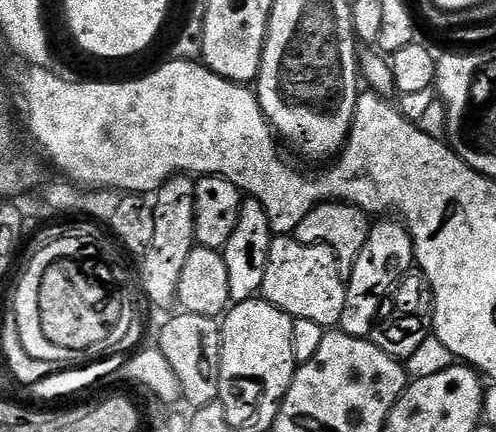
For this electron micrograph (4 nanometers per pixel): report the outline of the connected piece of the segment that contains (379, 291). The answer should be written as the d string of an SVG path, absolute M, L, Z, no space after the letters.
M380 220L373 225L372 231L366 236L366 244L362 244L362 252L358 252L352 270L346 275L346 308L342 312L339 329L355 338L368 338L371 335L386 299L414 266L412 238L408 235L407 226L399 221L384 221L388 220Z

